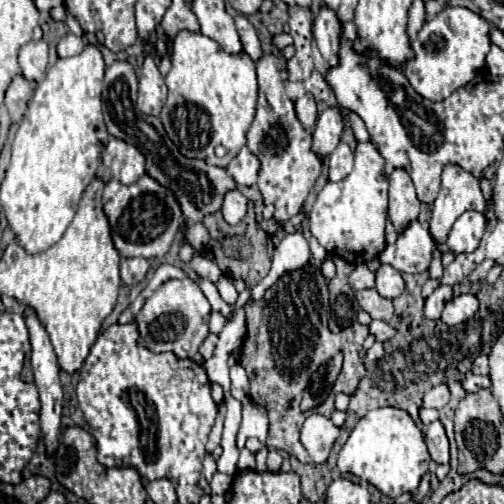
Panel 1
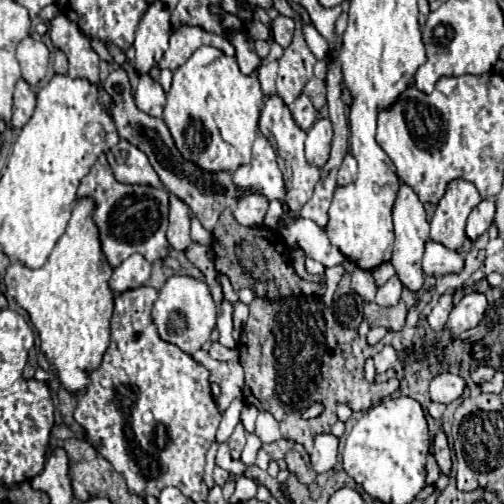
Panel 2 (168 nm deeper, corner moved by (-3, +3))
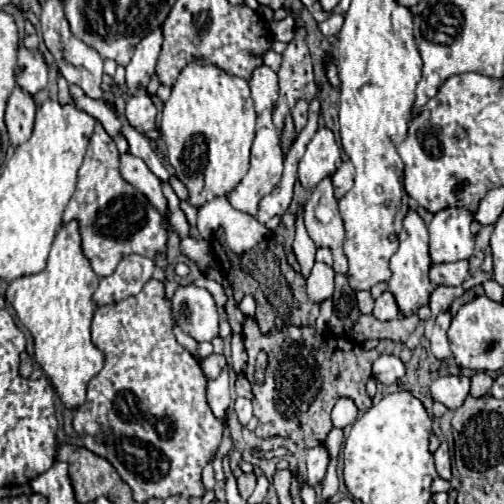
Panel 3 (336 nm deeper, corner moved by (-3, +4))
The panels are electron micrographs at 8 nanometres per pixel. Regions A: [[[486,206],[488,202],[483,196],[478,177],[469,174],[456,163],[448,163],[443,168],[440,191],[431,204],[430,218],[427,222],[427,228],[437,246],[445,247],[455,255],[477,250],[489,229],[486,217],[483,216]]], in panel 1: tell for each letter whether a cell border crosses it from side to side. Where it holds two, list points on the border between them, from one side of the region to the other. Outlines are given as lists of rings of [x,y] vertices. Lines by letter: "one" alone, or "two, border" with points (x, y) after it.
A: two, border (482, 212), (472, 209), (465, 210), (451, 225), (444, 240), (444, 246)

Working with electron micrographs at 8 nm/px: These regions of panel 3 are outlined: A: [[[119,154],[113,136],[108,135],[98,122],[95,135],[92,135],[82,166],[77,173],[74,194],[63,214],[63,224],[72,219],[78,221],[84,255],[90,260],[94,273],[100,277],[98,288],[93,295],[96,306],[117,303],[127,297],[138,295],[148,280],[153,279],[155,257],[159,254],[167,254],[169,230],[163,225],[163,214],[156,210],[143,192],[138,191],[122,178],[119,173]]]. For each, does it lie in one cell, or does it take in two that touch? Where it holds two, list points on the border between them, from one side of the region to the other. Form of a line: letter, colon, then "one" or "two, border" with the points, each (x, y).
A: two, border (154, 260), (142, 254), (127, 254), (109, 274), (100, 278)

